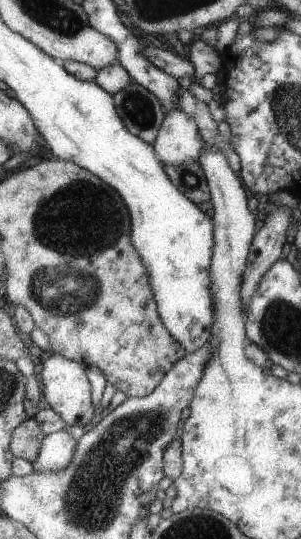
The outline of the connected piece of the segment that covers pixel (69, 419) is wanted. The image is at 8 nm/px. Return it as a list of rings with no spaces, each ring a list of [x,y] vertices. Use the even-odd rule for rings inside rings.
[[[50,354],[42,365],[42,388],[46,402],[67,422],[70,426],[86,426],[95,416],[95,408],[92,405],[92,386],[86,377],[85,366],[79,362],[67,359],[59,354]]]

